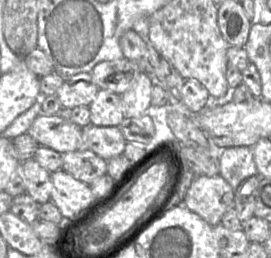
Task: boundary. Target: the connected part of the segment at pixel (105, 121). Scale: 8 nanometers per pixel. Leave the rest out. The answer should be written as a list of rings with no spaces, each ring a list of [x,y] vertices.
[[[100,89],[88,108],[94,126],[118,127],[125,119],[121,95],[106,90]]]

